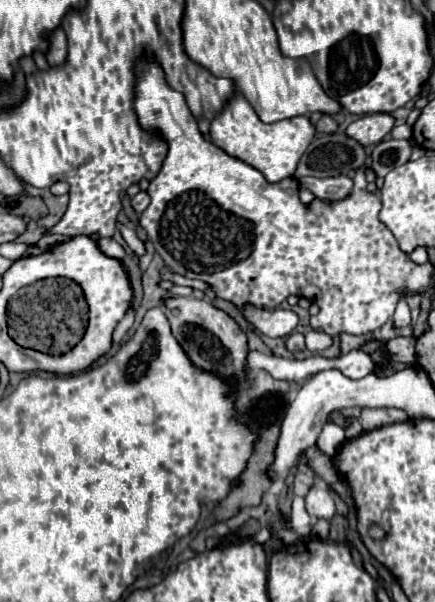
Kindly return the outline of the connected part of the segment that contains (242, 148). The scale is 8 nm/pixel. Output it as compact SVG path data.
M236 94L210 122L210 138L230 156L260 170L268 182L280 182L288 176L294 176L300 156L314 138L314 126L306 116L264 124L254 112L254 108L248 104L248 100L242 94Z

